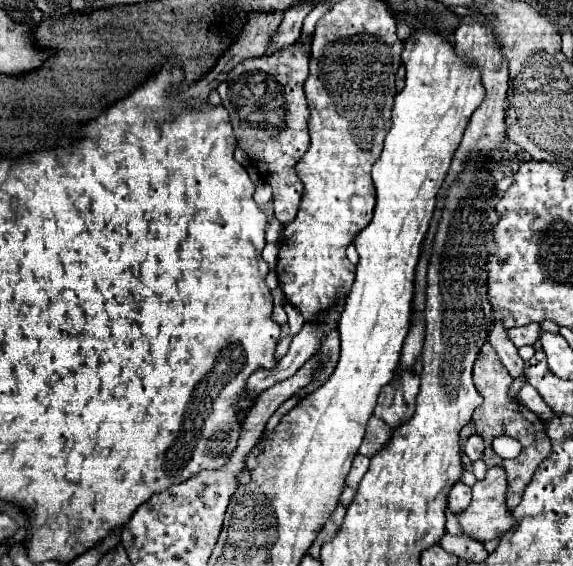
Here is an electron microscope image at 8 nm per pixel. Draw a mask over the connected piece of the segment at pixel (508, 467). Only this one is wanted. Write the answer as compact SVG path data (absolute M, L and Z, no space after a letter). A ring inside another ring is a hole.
M486 342L480 348L480 354L478 354L476 362L474 362L474 386L480 392L480 396L484 398L484 402L482 402L482 406L478 406L474 410L472 422L476 426L476 434L480 434L484 438L484 444L486 444L486 452L484 452L484 458L482 458L486 462L486 466L500 466L508 474L508 508L514 510L518 506L518 502L522 500L522 492L524 492L526 484L530 482L530 478L532 478L534 470L538 468L538 464L544 458L550 456L552 446L550 446L550 438L546 436L542 420L534 412L530 412L528 408L520 406L516 400L512 400L508 396L510 384L512 384L512 378L510 378L508 370L502 366L502 362L500 362L496 350L492 348L492 344ZM496 436L514 436L514 438L518 438L520 444L522 444L520 456L514 458L514 460L500 458L492 450L492 440Z

